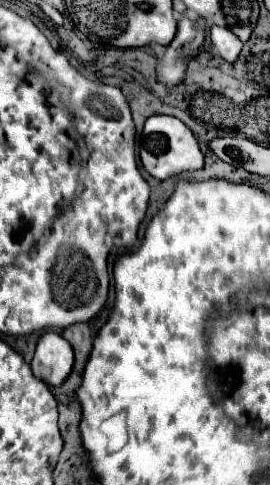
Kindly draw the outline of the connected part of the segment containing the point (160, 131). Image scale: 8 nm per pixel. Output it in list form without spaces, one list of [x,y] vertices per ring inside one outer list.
[[[152,115],[146,119],[138,153],[140,153],[140,161],[144,169],[156,179],[166,179],[184,171],[194,171],[204,165],[204,155],[192,131],[180,119],[168,117],[168,115]]]

